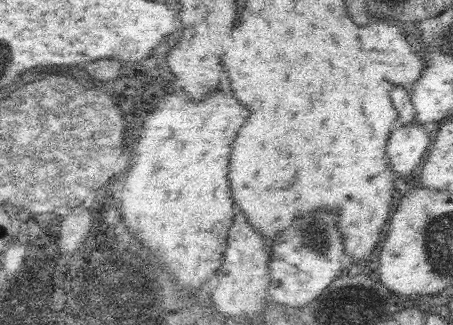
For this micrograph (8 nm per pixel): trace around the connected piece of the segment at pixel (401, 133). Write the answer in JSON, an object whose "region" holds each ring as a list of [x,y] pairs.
{"region":[[[413,121],[410,125],[398,127],[388,139],[388,159],[392,171],[396,173],[398,181],[414,171],[419,163],[424,160],[429,146],[432,144],[431,129]]]}

